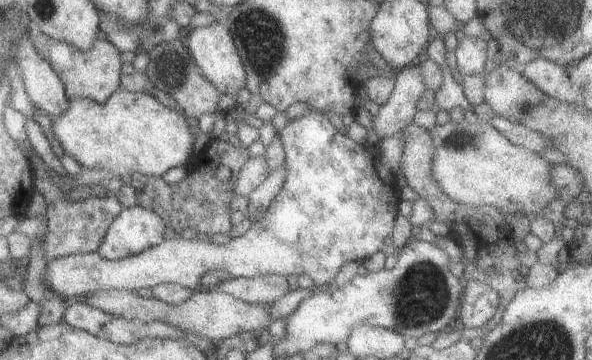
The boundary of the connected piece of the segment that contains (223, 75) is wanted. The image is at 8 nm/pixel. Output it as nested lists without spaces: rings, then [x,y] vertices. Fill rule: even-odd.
[[[214,21],[203,27],[191,28],[183,41],[199,73],[212,83],[219,93],[235,97],[237,91],[244,87],[245,72],[225,24]]]

